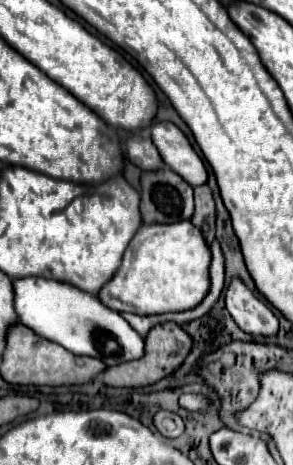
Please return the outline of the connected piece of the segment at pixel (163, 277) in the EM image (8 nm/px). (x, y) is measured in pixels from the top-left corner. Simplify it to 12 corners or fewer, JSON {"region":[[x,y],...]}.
{"region":[[190,221],[142,225],[100,301],[186,311],[210,289]]}

